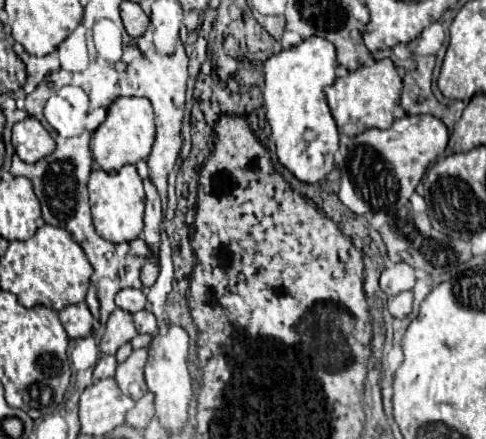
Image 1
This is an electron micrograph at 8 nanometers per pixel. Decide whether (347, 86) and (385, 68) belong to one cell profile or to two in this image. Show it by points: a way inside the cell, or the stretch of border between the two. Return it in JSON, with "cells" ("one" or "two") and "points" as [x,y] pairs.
{"cells":"one","points":[[365,73]]}

